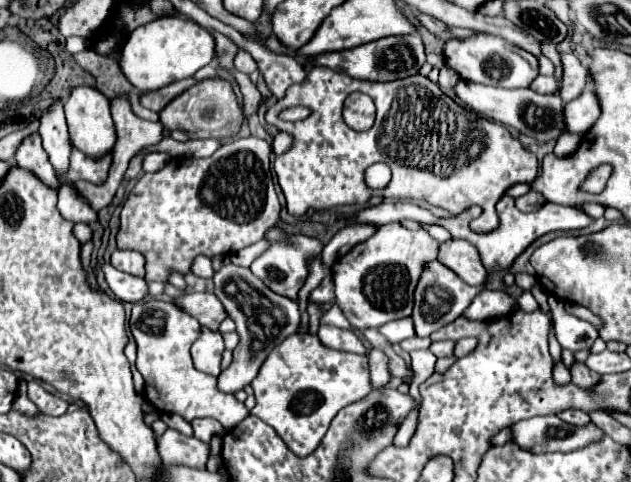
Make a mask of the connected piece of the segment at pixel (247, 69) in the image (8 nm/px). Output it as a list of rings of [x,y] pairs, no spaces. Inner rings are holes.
[[[239,50],[239,52],[235,54],[233,64],[235,64],[235,68],[237,68],[239,72],[245,72],[245,74],[251,74],[253,70],[257,70],[257,64],[253,62],[253,56],[251,56],[249,52],[245,52],[245,50]]]

